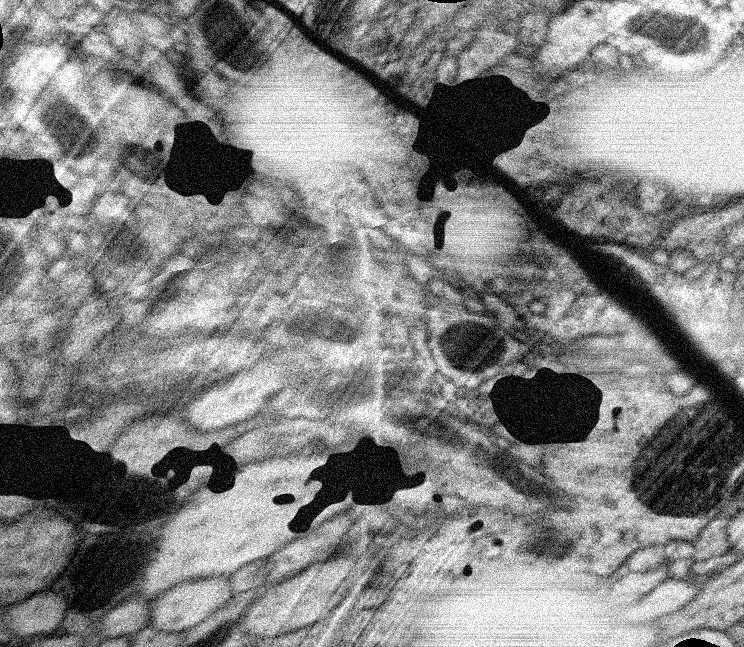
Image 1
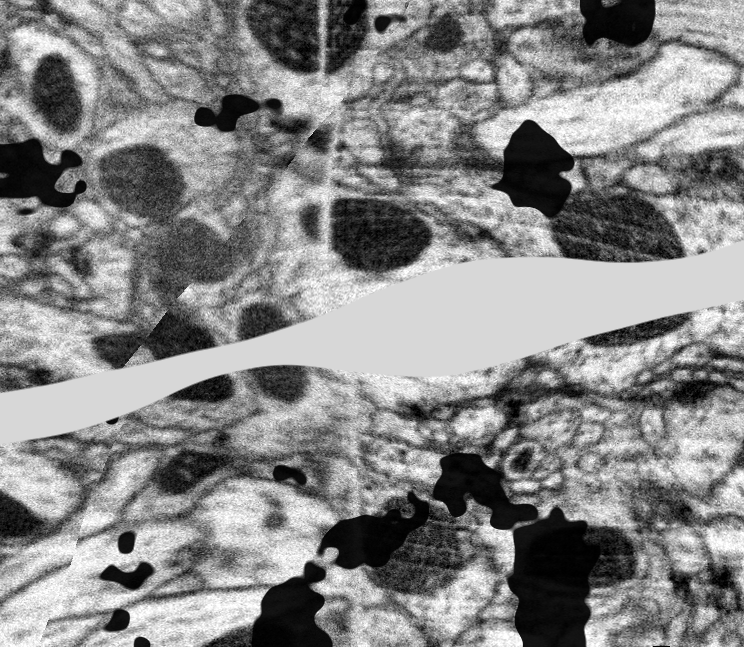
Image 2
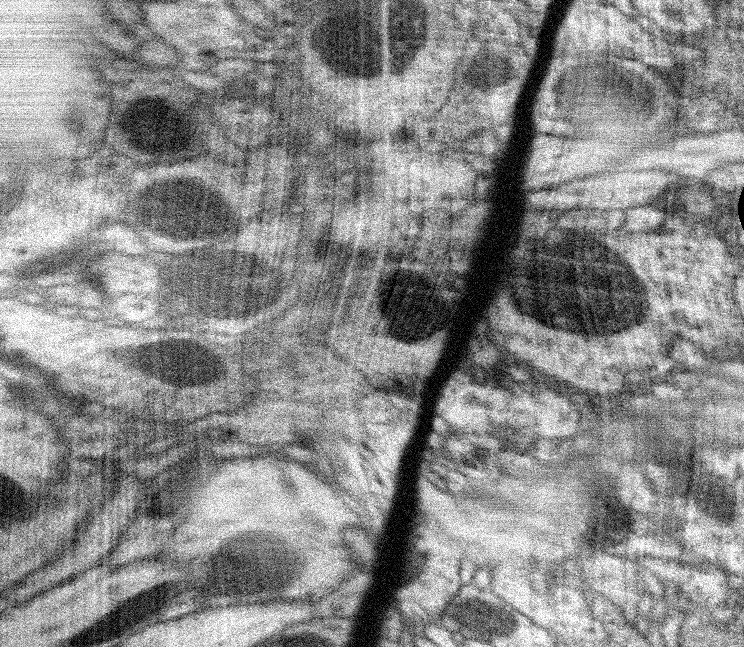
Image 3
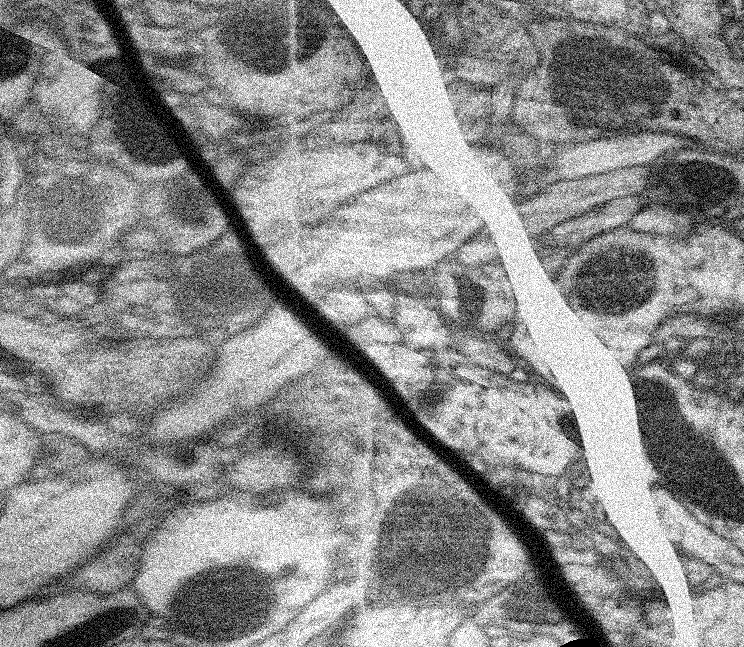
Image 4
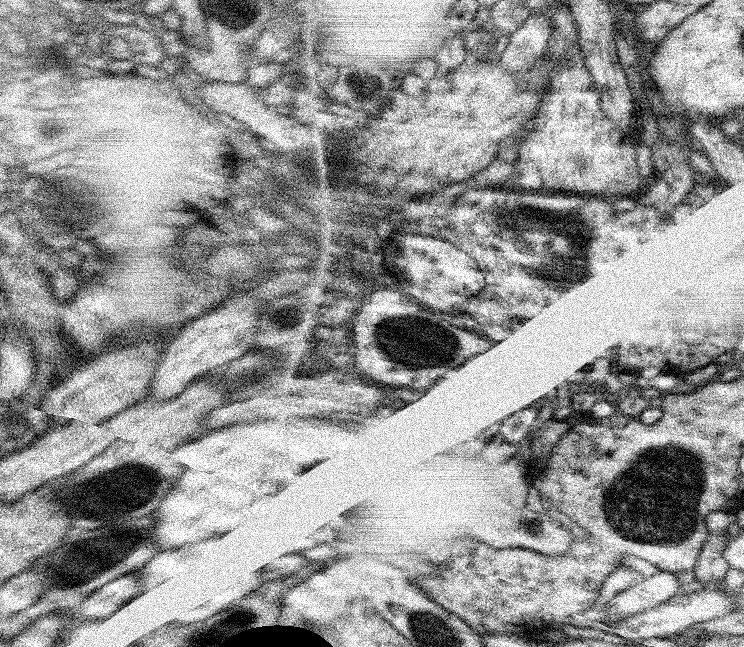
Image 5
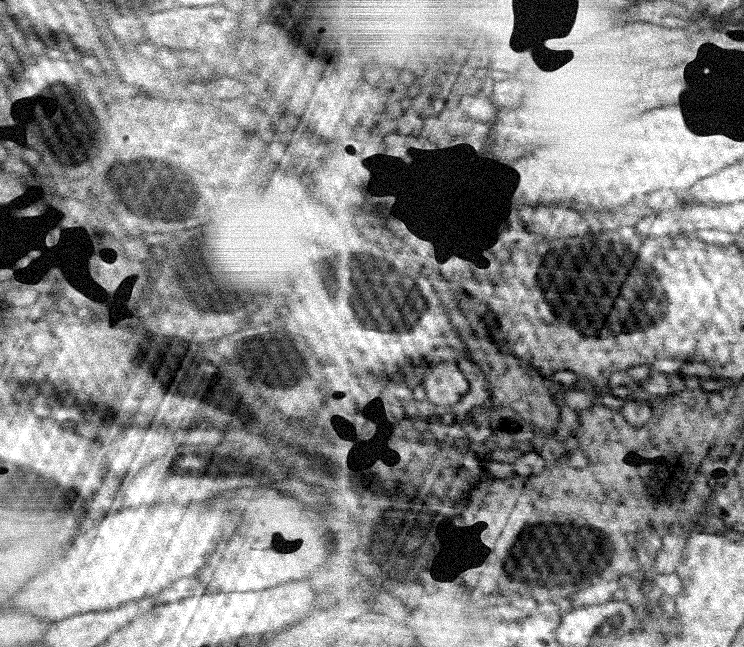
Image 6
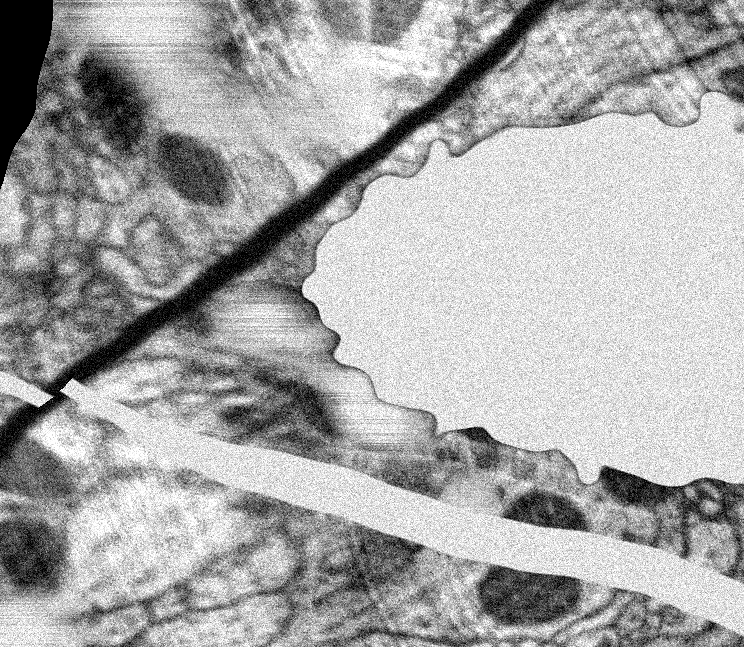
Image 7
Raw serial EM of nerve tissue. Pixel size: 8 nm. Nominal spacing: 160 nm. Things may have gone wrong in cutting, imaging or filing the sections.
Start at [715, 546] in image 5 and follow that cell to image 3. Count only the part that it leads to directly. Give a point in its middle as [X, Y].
[619, 578]

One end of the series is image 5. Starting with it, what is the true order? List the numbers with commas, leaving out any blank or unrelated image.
5, 1, 7, 6, 2, 3, 4

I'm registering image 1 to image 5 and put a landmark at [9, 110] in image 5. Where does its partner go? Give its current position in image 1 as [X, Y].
[25, 112]

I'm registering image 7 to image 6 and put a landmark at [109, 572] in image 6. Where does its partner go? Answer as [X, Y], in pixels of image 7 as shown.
[83, 586]

